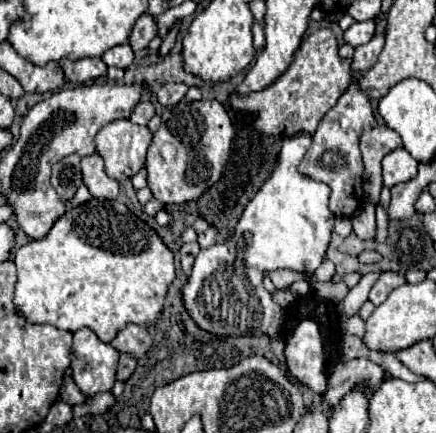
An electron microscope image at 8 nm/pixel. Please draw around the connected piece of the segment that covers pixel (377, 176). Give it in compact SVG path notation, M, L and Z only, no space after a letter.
M375 126L363 132L359 148L363 154L365 176L363 176L363 190L367 194L367 202L377 204L381 192L381 160L391 150L401 146L401 138L395 130L387 126Z

